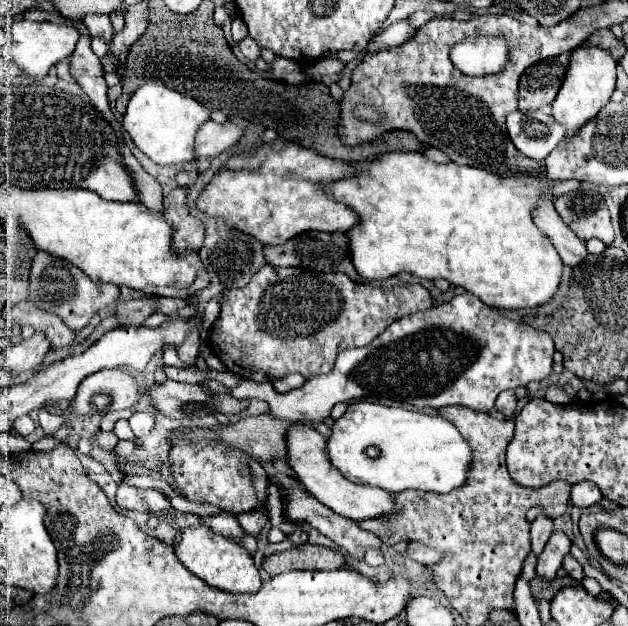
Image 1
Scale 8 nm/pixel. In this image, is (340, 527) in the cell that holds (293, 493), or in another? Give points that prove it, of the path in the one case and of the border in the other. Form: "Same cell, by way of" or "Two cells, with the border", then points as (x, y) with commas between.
Same cell, by way of (330, 530)

